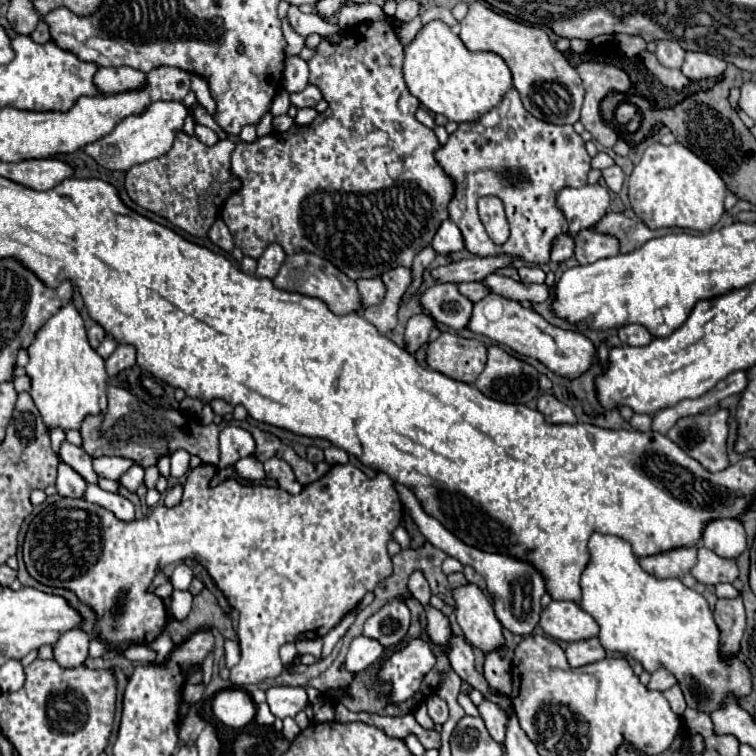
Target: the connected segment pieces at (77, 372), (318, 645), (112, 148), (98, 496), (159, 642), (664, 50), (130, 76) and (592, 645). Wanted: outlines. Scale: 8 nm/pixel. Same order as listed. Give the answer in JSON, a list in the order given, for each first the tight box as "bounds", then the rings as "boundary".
[{"bounds":[26,302,108,430],"boundary":[[[74,302],[62,306],[42,324],[26,352],[30,356],[26,366],[26,374],[32,380],[30,396],[48,428],[60,426],[64,430],[80,430],[80,424],[88,414],[98,414],[106,408],[108,376],[104,358],[90,348],[84,320]]]},{"bounds":[296,638,322,658],"boundary":[[[316,638],[316,640],[300,640],[296,642],[296,648],[300,654],[314,654],[316,658],[322,654],[322,638]]]},{"bounds":[84,102,188,170],"boundary":[[[154,102],[144,112],[128,116],[122,120],[110,134],[106,134],[102,140],[96,140],[84,148],[86,154],[90,154],[98,164],[102,164],[108,170],[128,170],[134,164],[148,162],[152,158],[158,158],[166,154],[172,148],[174,136],[184,128],[184,120],[188,118],[188,108],[182,102]]]},{"bounds":[84,484,134,522],"boundary":[[[88,484],[84,498],[88,502],[96,502],[98,506],[110,510],[112,514],[116,514],[116,518],[120,518],[124,522],[134,520],[134,504],[128,498],[124,498],[122,494],[106,492],[106,490],[98,488],[98,484]]]},{"bounds":[148,630,174,664],"boundary":[[[166,630],[152,642],[152,644],[148,644],[152,650],[156,650],[158,652],[158,656],[156,656],[156,664],[160,664],[160,662],[164,662],[166,658],[168,658],[168,654],[170,654],[170,650],[174,648],[174,644],[172,644],[172,640],[168,638],[168,634],[166,634]]]},{"bounds":[656,40,686,68],"boundary":[[[660,40],[656,42],[656,56],[658,62],[666,68],[680,68],[682,60],[686,56],[686,50],[676,40]]]},{"bounds":[94,66,146,94],"boundary":[[[130,66],[100,68],[94,76],[94,84],[104,94],[122,94],[130,90],[142,90],[146,86],[146,74]]]},{"bounds":[566,638,606,668],"boundary":[[[588,638],[588,640],[570,642],[566,648],[566,658],[572,668],[578,668],[578,666],[586,666],[606,658],[606,650],[598,642],[598,638]]]}]

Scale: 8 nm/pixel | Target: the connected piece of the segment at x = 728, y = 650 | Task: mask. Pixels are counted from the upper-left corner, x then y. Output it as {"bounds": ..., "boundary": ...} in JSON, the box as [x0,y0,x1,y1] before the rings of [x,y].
{"bounds":[714,598,746,656],"boundary":[[[742,598],[718,600],[714,606],[714,620],[722,632],[722,656],[736,656],[746,628]]]}

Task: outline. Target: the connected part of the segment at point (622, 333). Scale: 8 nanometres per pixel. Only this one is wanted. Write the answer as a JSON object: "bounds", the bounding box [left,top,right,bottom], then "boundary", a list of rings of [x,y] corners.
{"bounds":[618,324,652,346],"boundary":[[[626,324],[618,328],[618,336],[622,344],[628,344],[628,346],[646,346],[652,340],[650,332],[642,324]]]}

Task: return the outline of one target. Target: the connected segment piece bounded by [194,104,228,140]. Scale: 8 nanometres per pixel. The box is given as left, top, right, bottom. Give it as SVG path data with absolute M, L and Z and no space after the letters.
M200 104L197 105L194 118L197 123L205 125L214 130L218 134L220 140L224 140L228 137L226 133L220 128L220 126L218 126L213 117L210 116L210 114L208 114L206 110L204 110L202 106L200 106Z

